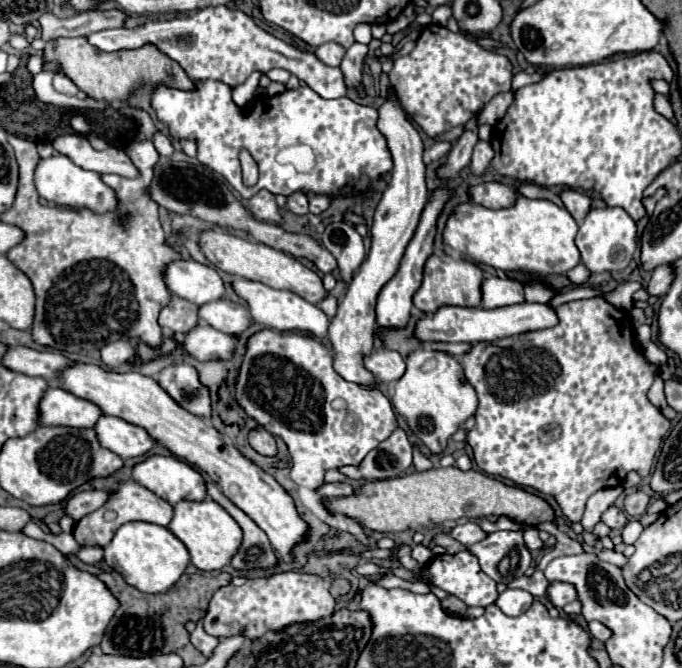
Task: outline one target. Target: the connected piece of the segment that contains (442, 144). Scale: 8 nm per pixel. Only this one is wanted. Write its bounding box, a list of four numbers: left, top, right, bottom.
[423,141,451,165]

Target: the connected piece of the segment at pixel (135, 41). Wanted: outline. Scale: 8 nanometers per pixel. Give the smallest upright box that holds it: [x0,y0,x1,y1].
[85,5,347,99]

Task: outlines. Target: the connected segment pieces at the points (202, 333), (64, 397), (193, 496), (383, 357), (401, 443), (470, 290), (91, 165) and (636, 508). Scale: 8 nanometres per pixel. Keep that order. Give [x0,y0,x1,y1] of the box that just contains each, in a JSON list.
[[181,323,235,361],[39,387,103,429],[133,455,207,505],[365,349,407,383],[339,429,413,481],[413,255,483,313],[53,135,137,177],[623,491,649,517]]

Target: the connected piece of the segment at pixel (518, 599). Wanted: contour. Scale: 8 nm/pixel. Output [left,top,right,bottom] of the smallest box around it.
[497,589,533,617]

